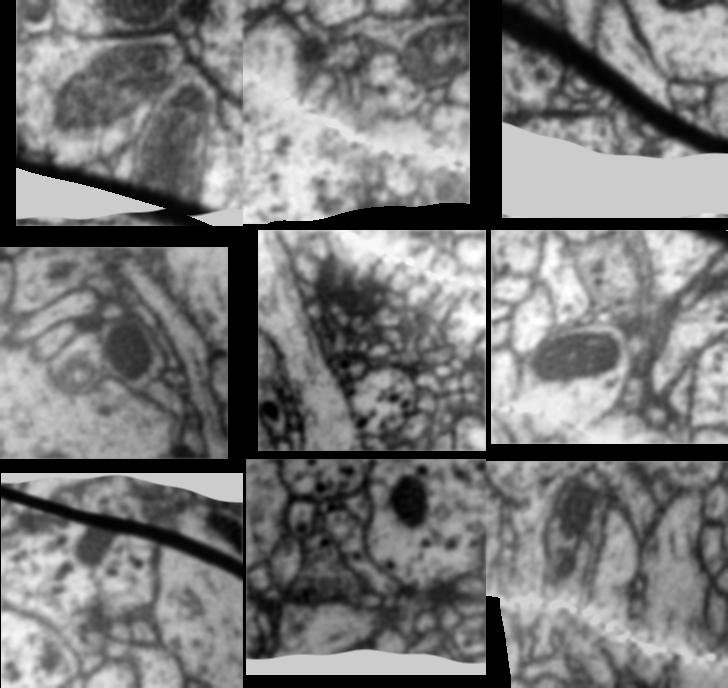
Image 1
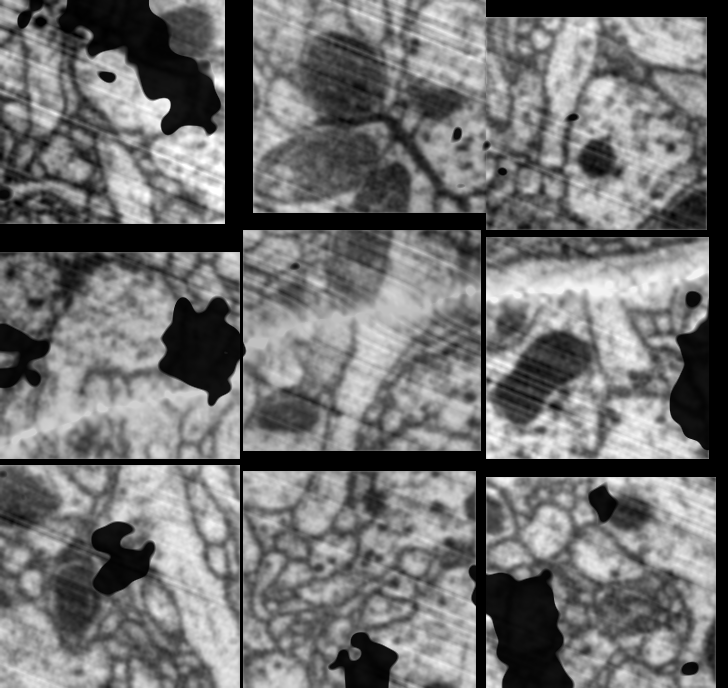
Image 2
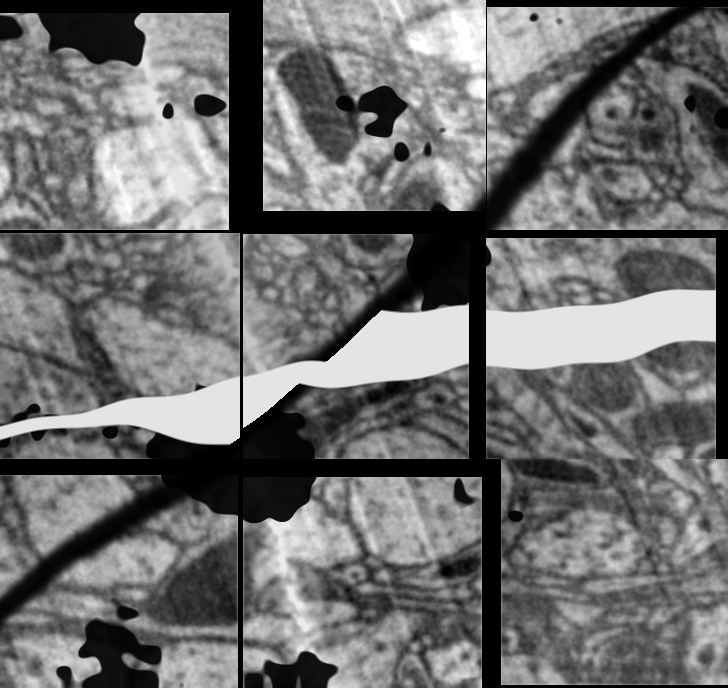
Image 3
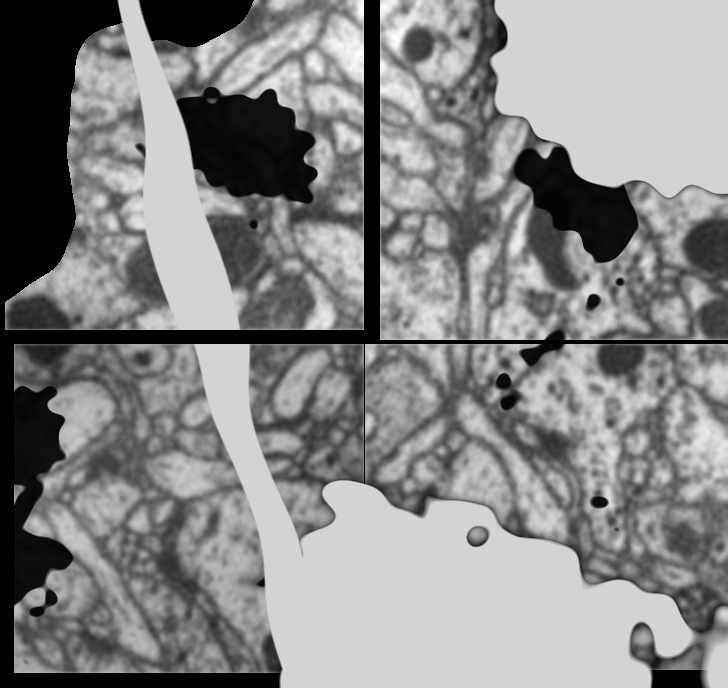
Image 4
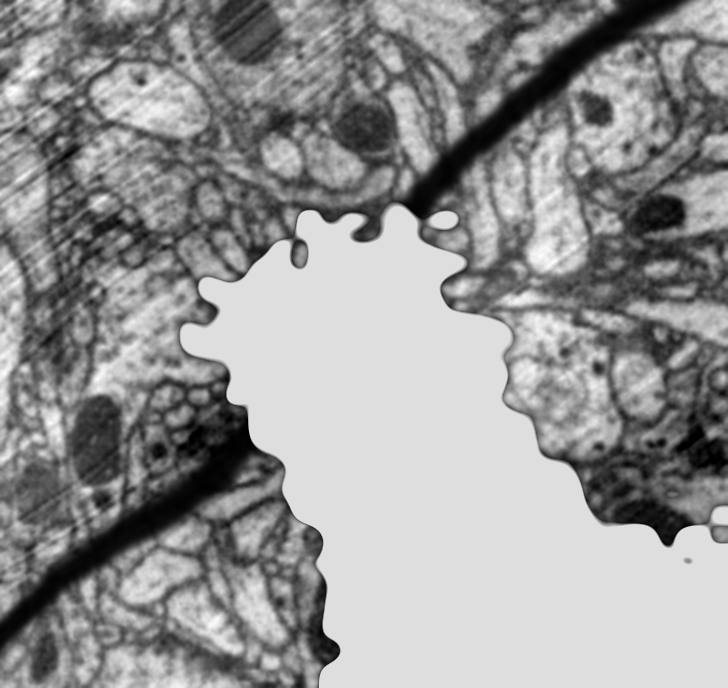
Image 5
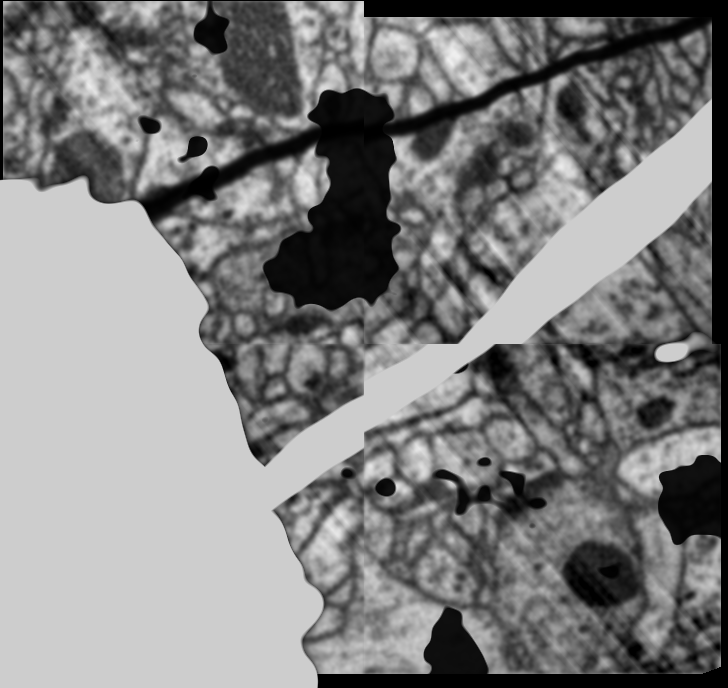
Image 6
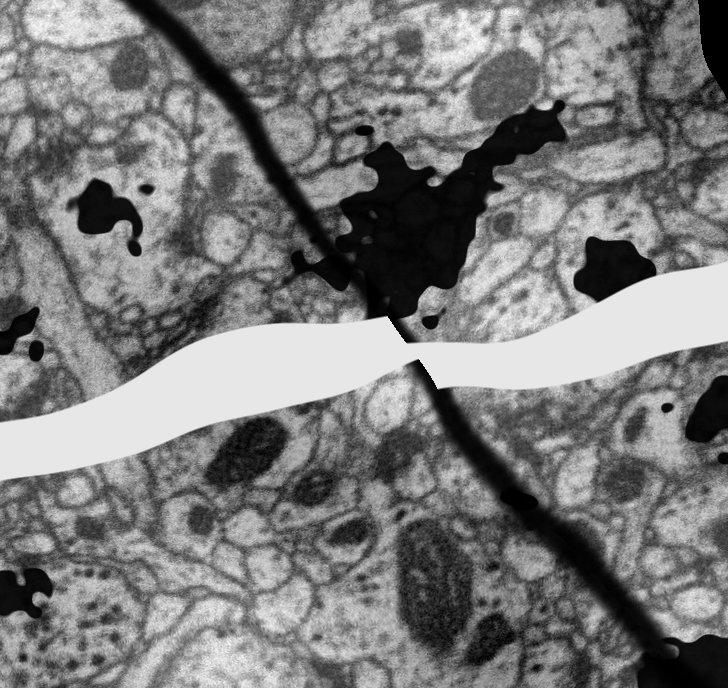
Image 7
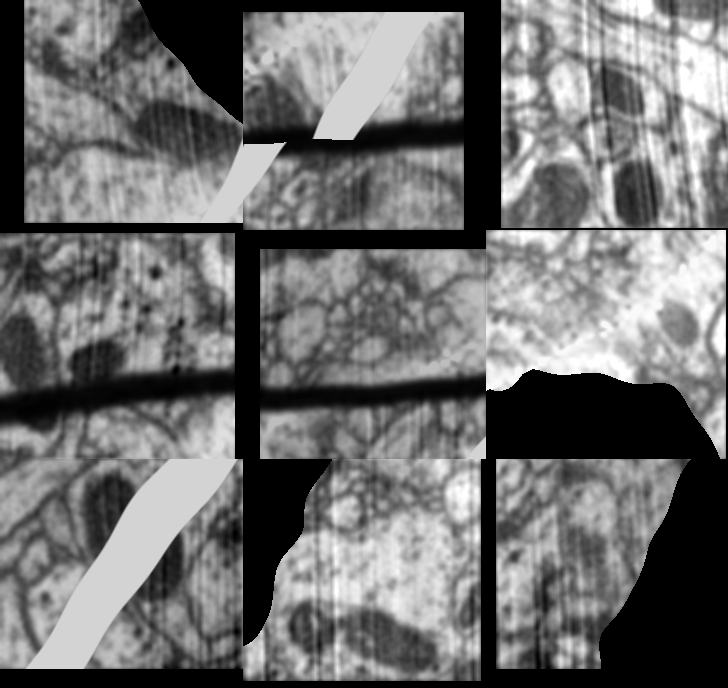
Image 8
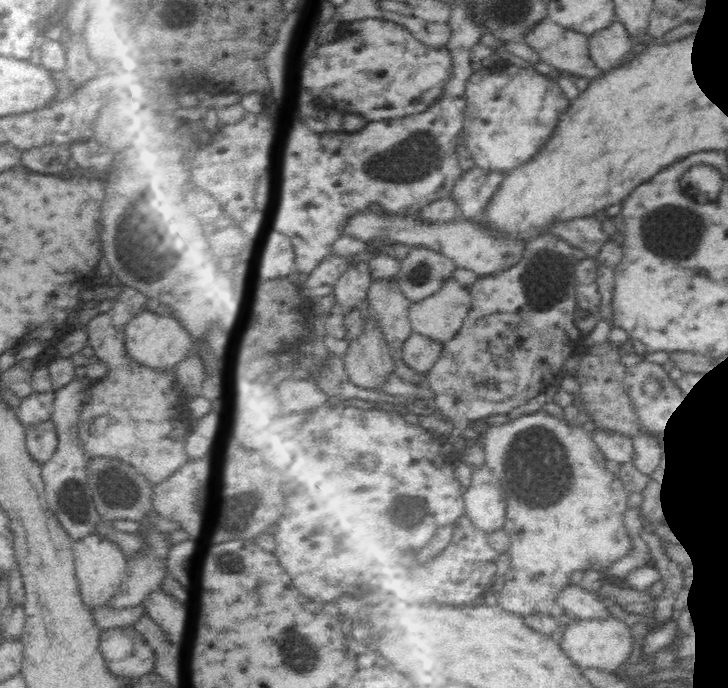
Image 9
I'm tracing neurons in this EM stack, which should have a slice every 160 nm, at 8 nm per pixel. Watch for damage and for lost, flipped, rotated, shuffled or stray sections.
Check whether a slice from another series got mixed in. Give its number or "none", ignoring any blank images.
3

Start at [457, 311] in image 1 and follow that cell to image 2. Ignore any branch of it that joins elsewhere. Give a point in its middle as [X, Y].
[380, 611]

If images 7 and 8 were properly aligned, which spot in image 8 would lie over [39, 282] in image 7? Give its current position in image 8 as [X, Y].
[138, 141]

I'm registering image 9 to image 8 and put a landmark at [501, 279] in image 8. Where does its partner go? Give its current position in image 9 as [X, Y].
[618, 432]

